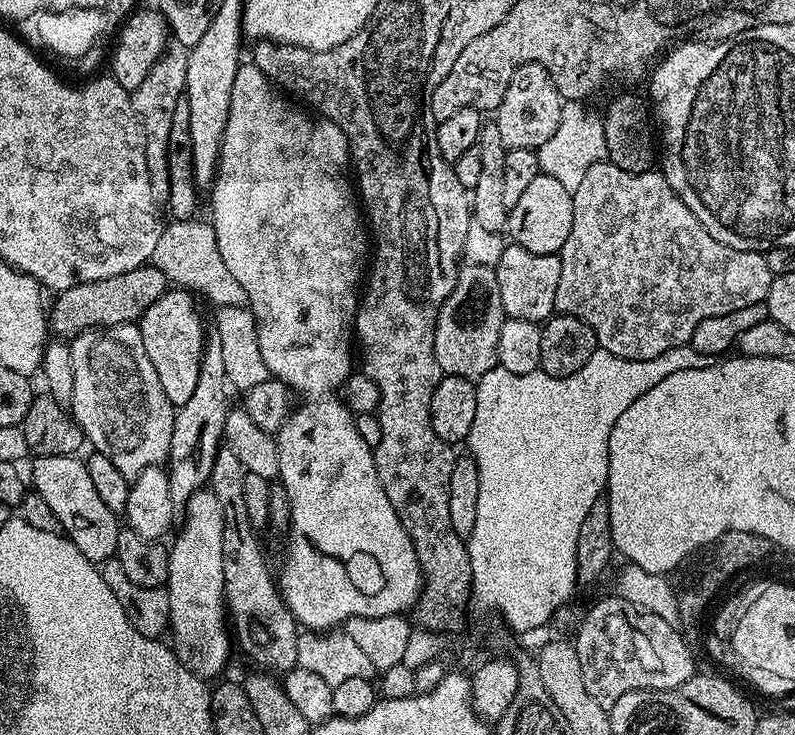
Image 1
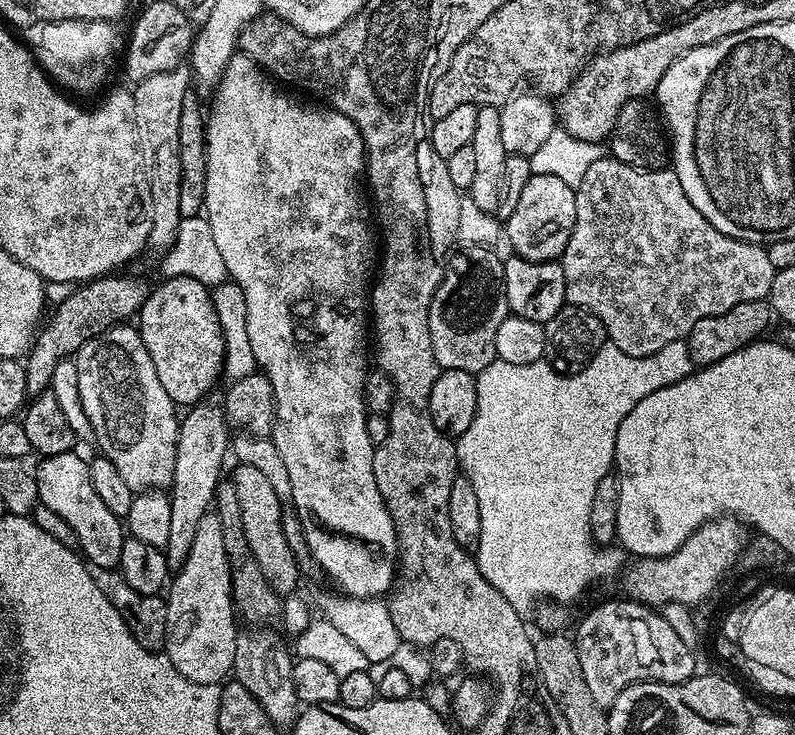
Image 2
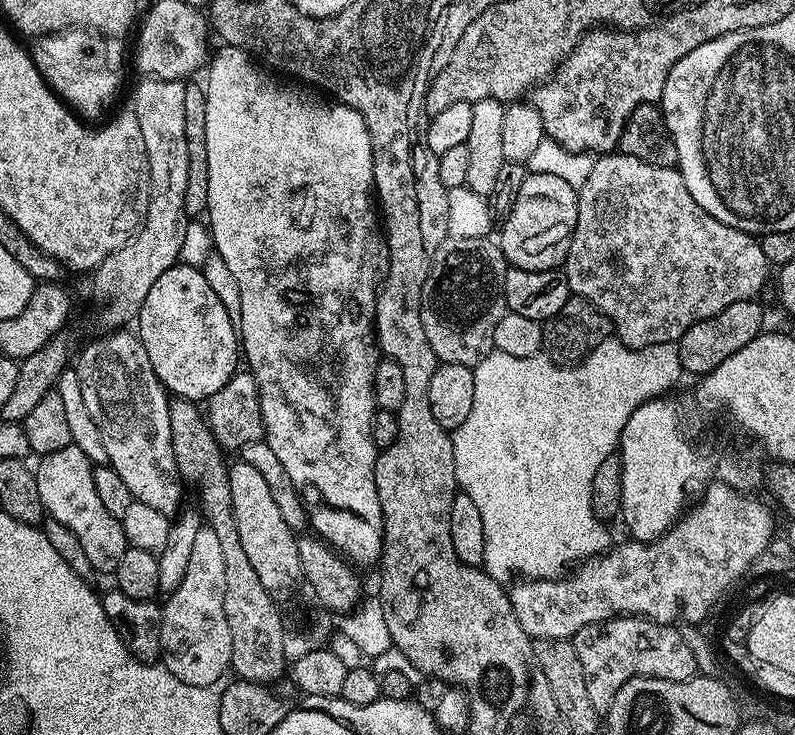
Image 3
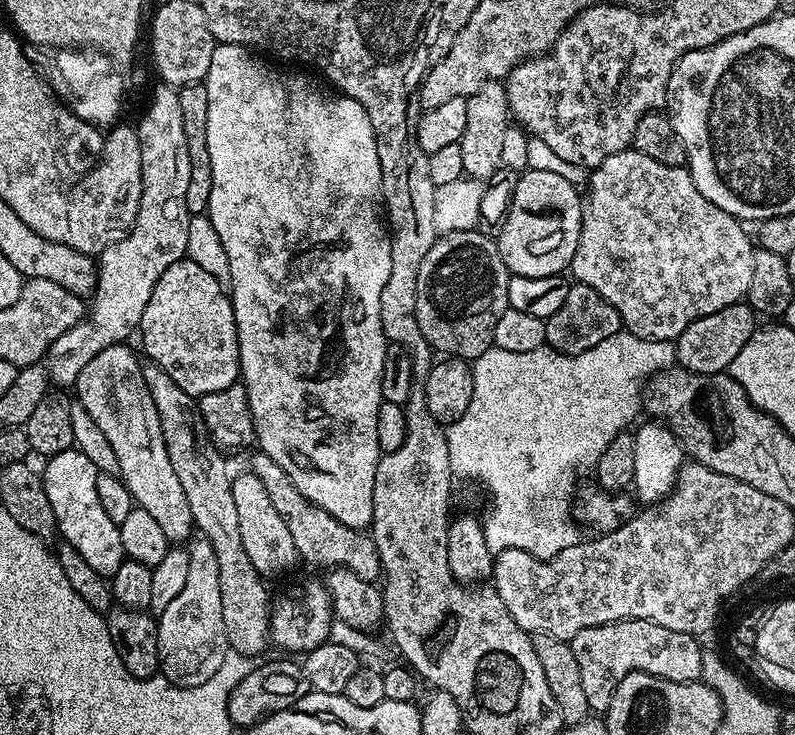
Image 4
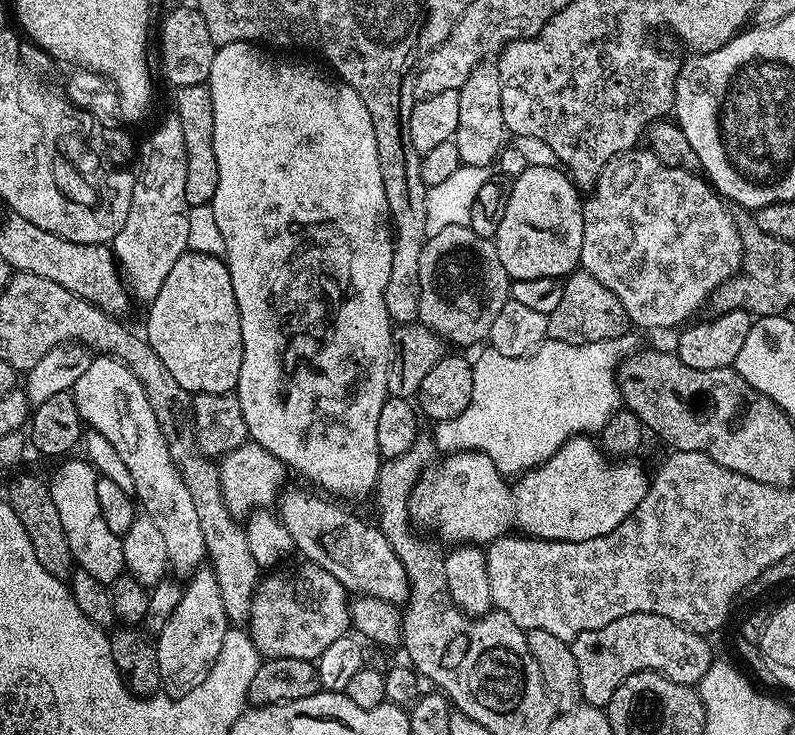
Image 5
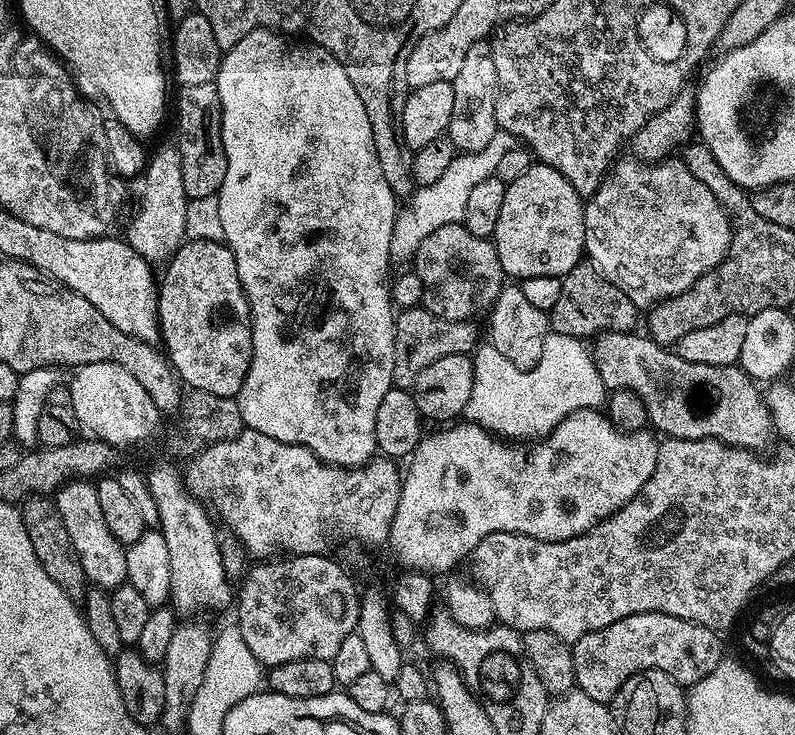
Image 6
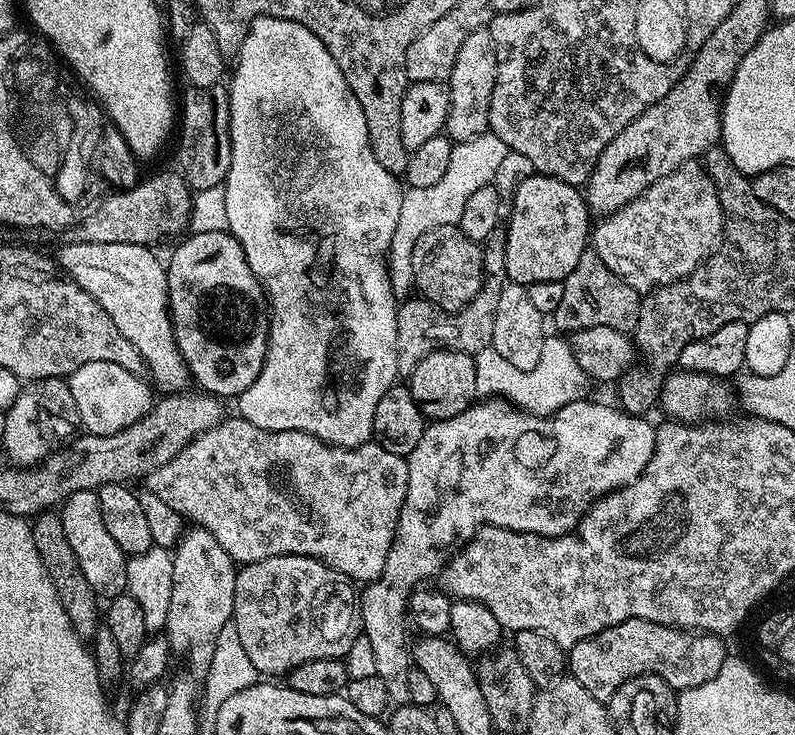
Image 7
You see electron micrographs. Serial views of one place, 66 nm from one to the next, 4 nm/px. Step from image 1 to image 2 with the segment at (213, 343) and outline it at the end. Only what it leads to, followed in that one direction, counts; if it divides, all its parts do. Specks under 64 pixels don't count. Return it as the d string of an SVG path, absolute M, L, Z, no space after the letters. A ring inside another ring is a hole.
M212 398L193 404L188 412L179 417L180 429L174 454L174 478L170 485L170 538L164 547L168 567L178 570L186 562L186 554L194 542L198 522L209 513L216 499L216 487L220 484L224 468L224 455L230 452L230 425L224 416L223 407Z

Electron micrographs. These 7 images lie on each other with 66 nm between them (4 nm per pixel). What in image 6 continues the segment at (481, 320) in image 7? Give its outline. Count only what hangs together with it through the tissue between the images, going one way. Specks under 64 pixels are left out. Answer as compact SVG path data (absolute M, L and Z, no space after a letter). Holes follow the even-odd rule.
M424 306L403 309L396 316L396 349L392 386L415 389L418 374L422 374L422 370L430 366L430 362L438 362L438 358L446 358L446 354L471 353L478 344L474 325L475 323L467 320L443 320Z

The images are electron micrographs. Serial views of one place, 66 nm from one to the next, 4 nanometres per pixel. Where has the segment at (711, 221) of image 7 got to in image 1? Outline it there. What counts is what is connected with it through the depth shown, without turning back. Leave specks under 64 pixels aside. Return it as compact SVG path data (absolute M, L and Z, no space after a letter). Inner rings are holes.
M607 162L595 164L590 166L590 170L586 170L586 178L582 178L581 184L572 193L572 205L574 222L570 226L570 238L566 238L558 253L562 262L562 275L558 278L558 294L554 294L556 312L586 322L594 330L597 345L605 348L610 354L618 354L618 358L631 360L658 358L658 354L666 350L689 343L694 334L694 326L698 326L702 318L718 318L718 314L730 314L734 310L742 310L742 306L754 306L768 299L773 274L768 265L767 255L763 252L734 250L734 246L718 242L718 238L714 238L710 230L706 230L706 226L702 226L698 218L694 218L690 206L682 202L680 195L664 177L663 171L627 172Z

